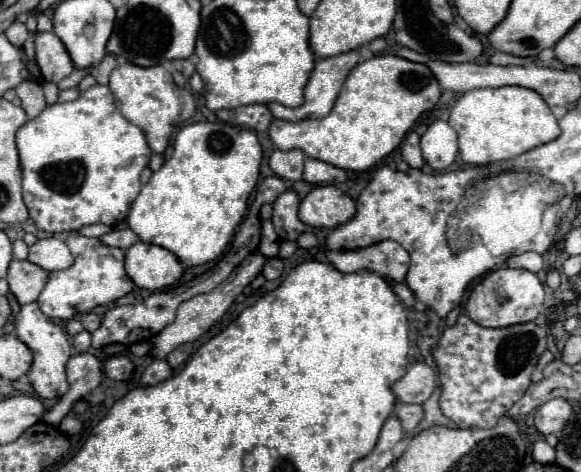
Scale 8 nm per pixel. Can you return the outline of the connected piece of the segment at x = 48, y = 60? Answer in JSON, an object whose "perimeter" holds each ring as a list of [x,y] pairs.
{"perimeter":[[[39,32],[35,38],[35,62],[47,82],[59,82],[69,76],[75,66],[65,44],[57,38],[55,32]]]}

